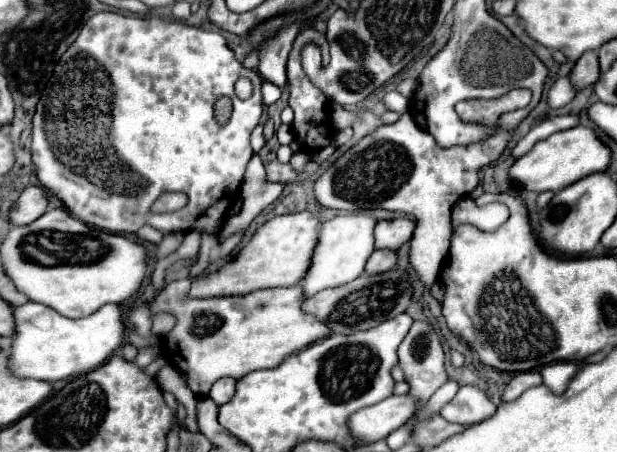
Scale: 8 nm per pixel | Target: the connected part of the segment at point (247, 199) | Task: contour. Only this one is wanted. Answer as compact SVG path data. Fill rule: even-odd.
M254 154L247 165L244 182L240 186L242 210L236 216L238 224L234 224L234 218L228 218L218 242L226 240L230 234L234 234L238 230L244 230L264 208L268 208L282 194L282 188L284 188L282 182L272 184L264 178L263 162L257 154Z

